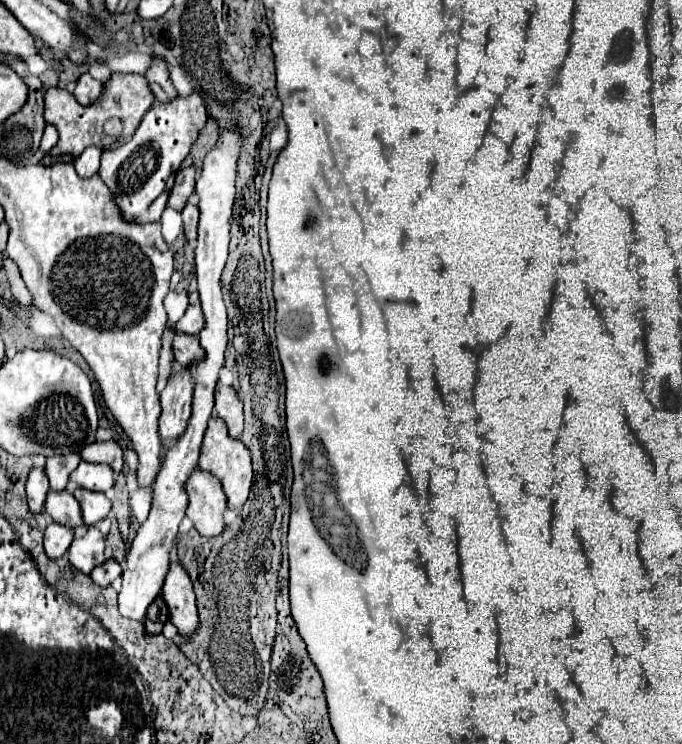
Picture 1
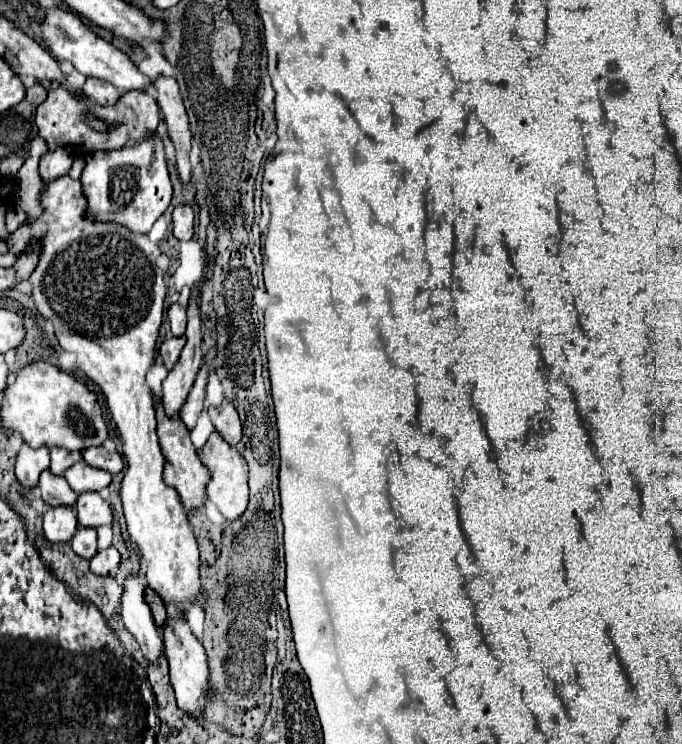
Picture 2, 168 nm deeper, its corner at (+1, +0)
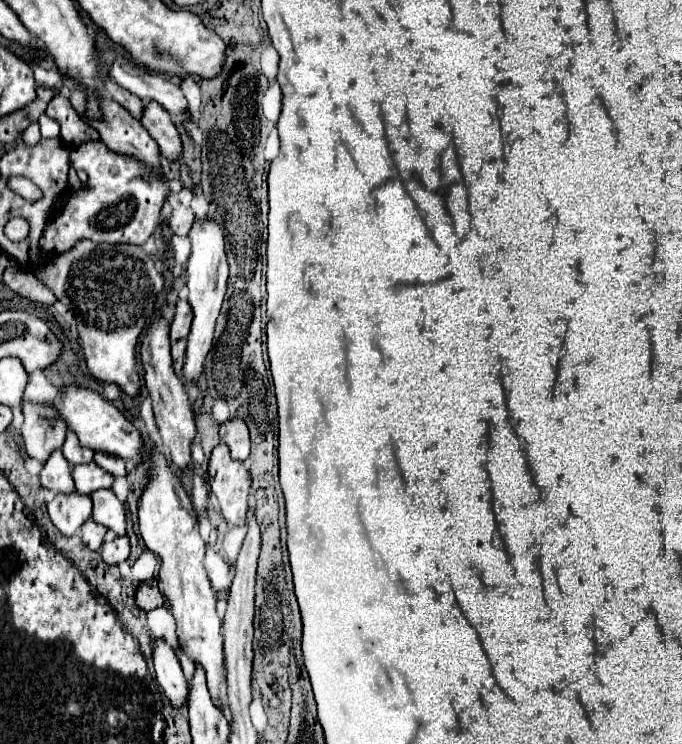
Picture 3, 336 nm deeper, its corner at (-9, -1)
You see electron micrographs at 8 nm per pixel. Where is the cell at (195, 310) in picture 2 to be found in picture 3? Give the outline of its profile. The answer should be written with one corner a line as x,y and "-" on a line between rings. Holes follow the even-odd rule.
196,221
190,231
190,241
192,241
192,253
190,253
190,261
186,267
186,285
190,289
188,301
194,311
194,321
192,321
192,331
188,335
188,349
186,349
182,379
188,383
196,383
202,375
204,361
212,349
216,317
220,313
220,307
226,295
228,263
226,263
226,251
224,251
224,235
222,235
222,229
214,221

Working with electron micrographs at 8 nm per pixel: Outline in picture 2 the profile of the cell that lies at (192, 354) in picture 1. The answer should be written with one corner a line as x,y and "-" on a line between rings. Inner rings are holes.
180,336
180,338
166,338
166,340
162,342
158,354
162,356
164,366
166,366
168,370
172,370
174,364
176,364
176,360
180,358
180,352
182,352
182,348
184,348
184,342
186,342
184,336

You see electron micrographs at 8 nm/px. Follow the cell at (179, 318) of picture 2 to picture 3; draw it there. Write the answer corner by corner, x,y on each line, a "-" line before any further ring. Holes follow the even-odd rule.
180,299
176,303
176,317
172,321
172,327
170,327
170,335
172,339
186,339
188,333
190,333
190,325
192,325
192,307
188,305
186,299

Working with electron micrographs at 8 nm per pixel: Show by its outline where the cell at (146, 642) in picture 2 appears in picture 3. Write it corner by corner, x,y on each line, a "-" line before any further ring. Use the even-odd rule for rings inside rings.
152,635
152,661
156,679
172,701
172,707
182,707
188,697
188,683
182,673
176,649
164,637

